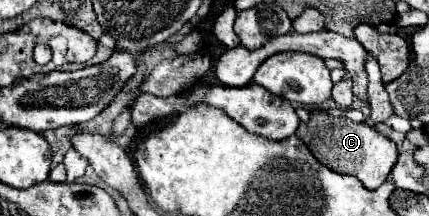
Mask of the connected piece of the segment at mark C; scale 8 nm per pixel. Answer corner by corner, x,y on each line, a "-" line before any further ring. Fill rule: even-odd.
310,112
308,122
300,122
296,136
308,146
308,150
338,174
356,176
368,190
376,190
388,178
390,170
398,160
398,148
392,140
376,132
372,126
364,122
352,122
346,116
330,116
324,112

